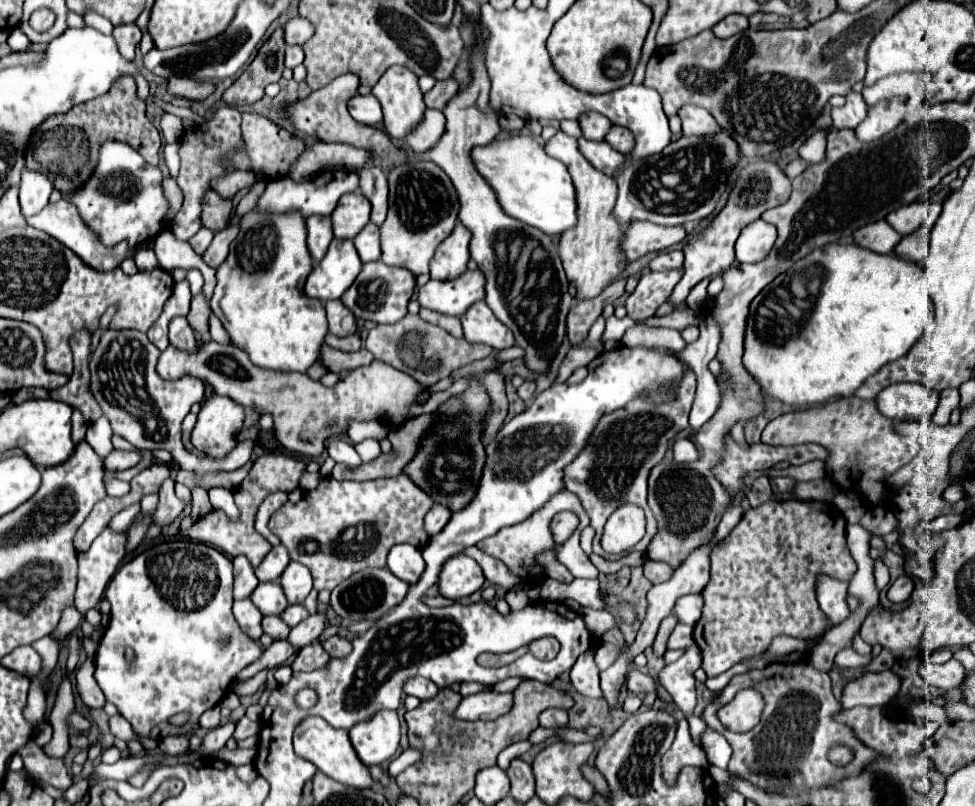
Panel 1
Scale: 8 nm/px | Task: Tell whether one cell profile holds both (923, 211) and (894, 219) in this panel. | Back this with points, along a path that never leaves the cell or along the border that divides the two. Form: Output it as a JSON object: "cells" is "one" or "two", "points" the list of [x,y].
{"cells":"one","points":[[909,212]]}

